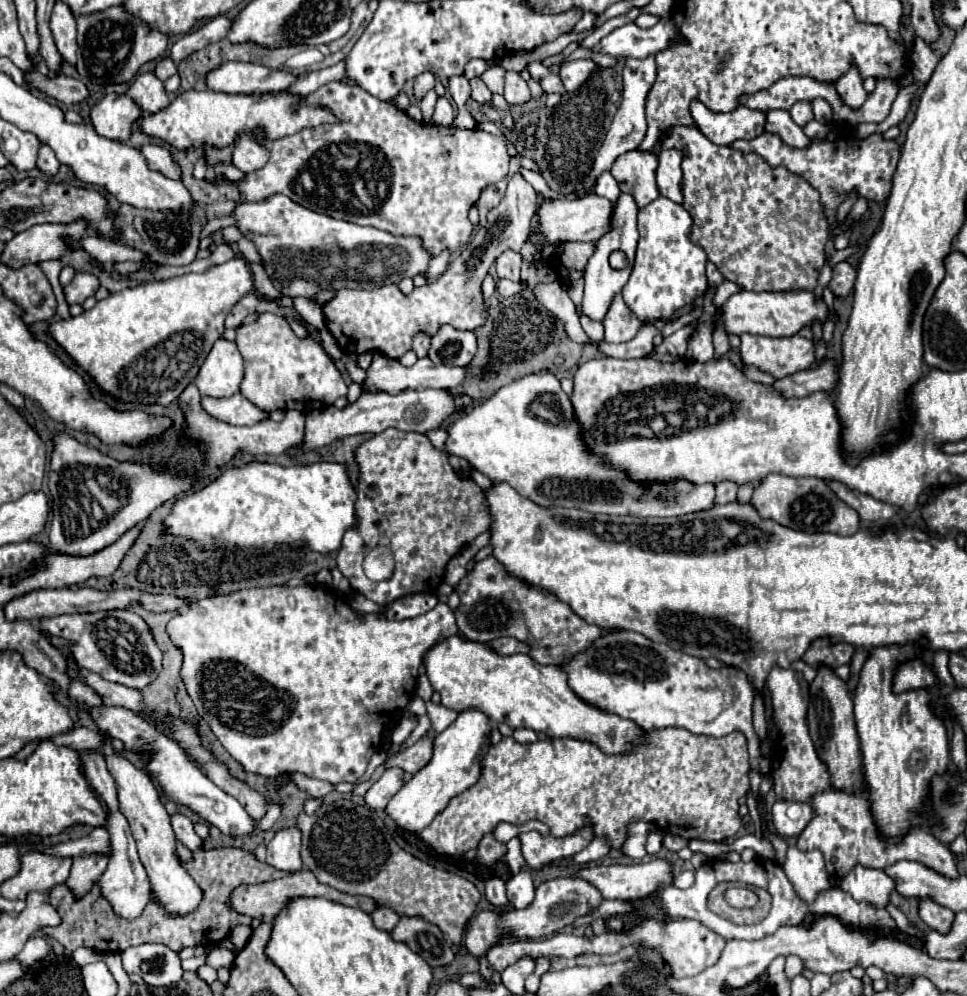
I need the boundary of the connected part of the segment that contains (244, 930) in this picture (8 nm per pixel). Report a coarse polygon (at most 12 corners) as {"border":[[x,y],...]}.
{"border":[[240,924],[230,938],[236,948],[244,948],[252,928]]}

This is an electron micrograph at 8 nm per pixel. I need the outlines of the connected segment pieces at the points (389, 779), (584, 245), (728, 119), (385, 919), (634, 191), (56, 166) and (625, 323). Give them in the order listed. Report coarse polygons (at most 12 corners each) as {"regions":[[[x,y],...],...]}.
{"regions":[[[386,770],[364,794],[368,808],[384,808],[402,788],[404,770]],[[564,242],[562,266],[582,270],[596,252],[596,242]],[[690,102],[696,128],[718,146],[764,132],[764,112],[714,112]],[[382,906],[372,914],[378,930],[392,932],[400,916]],[[630,150],[610,172],[628,172],[626,192],[640,208],[660,196],[658,154]],[[46,144],[38,152],[38,168],[46,176],[54,176],[60,170],[56,160]],[[616,294],[602,320],[604,342],[628,342],[642,322]]]}

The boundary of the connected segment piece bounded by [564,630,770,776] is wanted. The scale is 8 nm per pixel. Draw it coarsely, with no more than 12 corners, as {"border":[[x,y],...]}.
{"border":[[614,630],[564,666],[588,704],[644,730],[742,732],[754,688],[738,668]]}

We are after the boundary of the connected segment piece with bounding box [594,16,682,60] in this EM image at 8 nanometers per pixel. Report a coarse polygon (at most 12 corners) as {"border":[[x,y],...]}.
{"border":[[668,16],[648,30],[628,22],[594,50],[644,60],[682,42]]}

